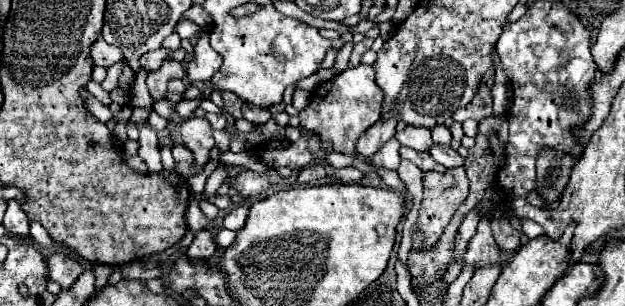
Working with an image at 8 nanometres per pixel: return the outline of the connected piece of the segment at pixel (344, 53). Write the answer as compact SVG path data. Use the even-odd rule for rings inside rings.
M354 42L345 43L344 46L339 50L334 63L335 75L348 68L353 46Z

